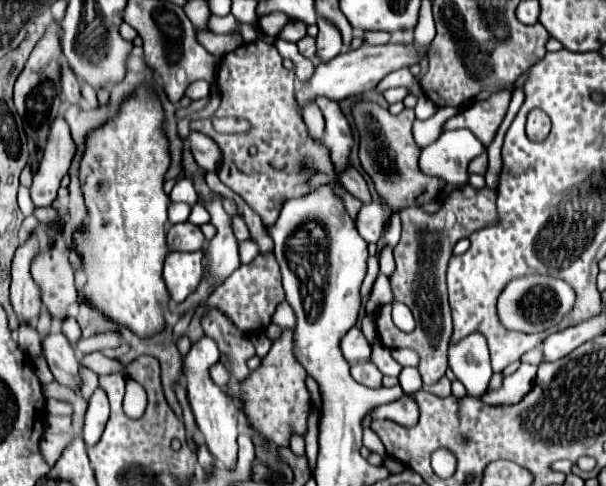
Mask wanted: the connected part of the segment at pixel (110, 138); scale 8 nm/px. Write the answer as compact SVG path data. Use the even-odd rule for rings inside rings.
M140 87L120 107L120 113L112 121L108 121L104 127L100 127L94 133L90 133L90 137L86 141L86 153L84 153L84 159L82 159L82 165L80 165L80 181L82 181L82 191L84 191L86 207L88 207L86 229L76 235L76 245L78 245L80 253L82 253L82 269L84 269L86 277L88 277L86 285L80 289L80 295L86 297L94 307L98 307L106 315L110 315L120 325L130 327L140 337L152 337L158 331L162 331L162 327L164 327L164 309L160 307L160 301L168 303L168 291L166 291L166 285L162 281L162 263L164 263L164 257L166 257L166 251L168 251L166 249L166 231L164 231L164 223L168 221L168 195L164 193L162 185L164 185L164 173L168 171L168 165L170 165L170 155L168 155L168 141L166 141L164 131L162 131L162 121L164 121L164 111L160 107L158 97L152 91L148 91L146 87Z

